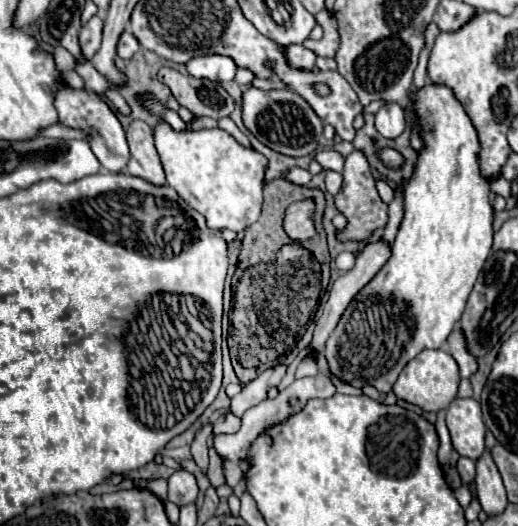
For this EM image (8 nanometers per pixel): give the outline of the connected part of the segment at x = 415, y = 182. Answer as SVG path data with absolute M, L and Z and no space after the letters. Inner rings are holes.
M425 84L423 88L415 90L413 104L407 104L405 110L413 112L421 126L419 136L423 140L423 148L417 152L415 172L405 188L405 216L393 242L391 258L375 274L375 278L367 286L363 286L361 292L353 298L325 346L329 368L337 378L343 378L345 382L357 388L363 388L367 380L373 380L371 384L379 392L389 392L403 366L413 360L421 350L443 346L443 342L447 340L447 336L463 314L465 302L493 244L493 206L489 202L491 180L481 174L481 144L471 118L465 114L465 108L461 106L461 102L457 102L457 98L453 98L453 90L449 90L447 86ZM371 298L377 300L377 304L381 306L377 310L377 318L373 312L375 308L367 308L367 300ZM395 300L401 306L405 304L405 312L401 316L405 326L389 326L389 304L395 304Z

